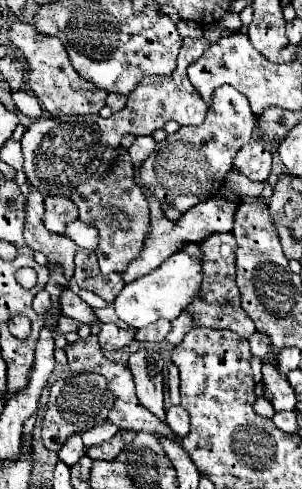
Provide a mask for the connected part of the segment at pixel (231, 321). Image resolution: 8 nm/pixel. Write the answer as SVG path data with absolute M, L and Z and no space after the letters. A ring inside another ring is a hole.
M231 232L211 234L199 242L199 248L203 252L203 260L201 260L203 282L201 282L201 290L197 292L193 302L185 308L185 312L191 314L193 326L205 326L211 330L227 328L227 330L233 330L235 334L239 334L241 338L249 338L255 332L255 326L253 326L253 320L249 318L249 314L241 306L239 288L235 282L235 250L237 250L235 236Z

